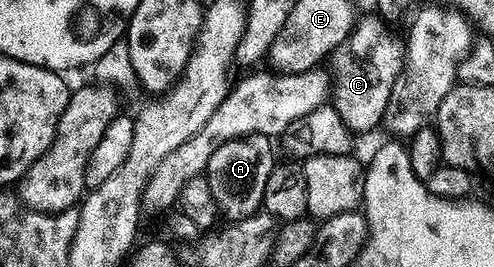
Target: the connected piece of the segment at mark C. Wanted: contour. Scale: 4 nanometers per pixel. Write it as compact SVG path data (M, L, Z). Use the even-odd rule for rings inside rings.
M361 16L348 38L330 54L330 104L338 111L342 123L356 135L368 133L383 122L394 83L406 60L405 42L392 34L388 26L391 24L383 16L375 16Z

